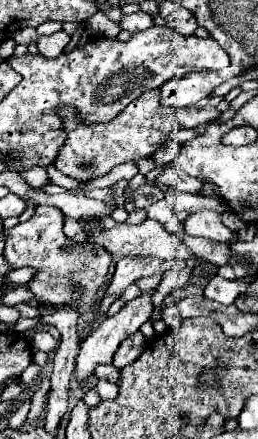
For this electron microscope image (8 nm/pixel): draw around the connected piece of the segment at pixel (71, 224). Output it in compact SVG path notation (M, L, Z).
M62 214L62 216L64 216L64 234L66 234L68 238L72 238L74 242L84 242L84 240L86 240L86 234L84 234L84 230L82 230L80 220L70 218L70 216L66 216L66 214Z

